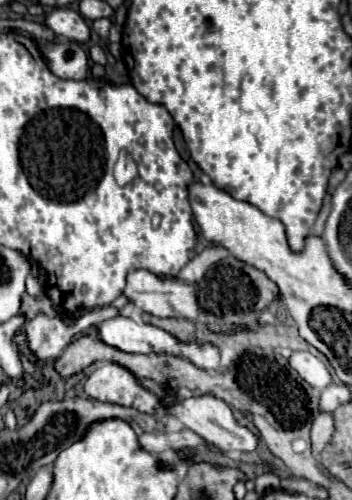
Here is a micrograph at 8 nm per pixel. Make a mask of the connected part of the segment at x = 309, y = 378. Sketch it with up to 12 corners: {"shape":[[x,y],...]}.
{"shape":[[294,352],[288,362],[300,378],[324,390],[330,370],[310,352]]}

